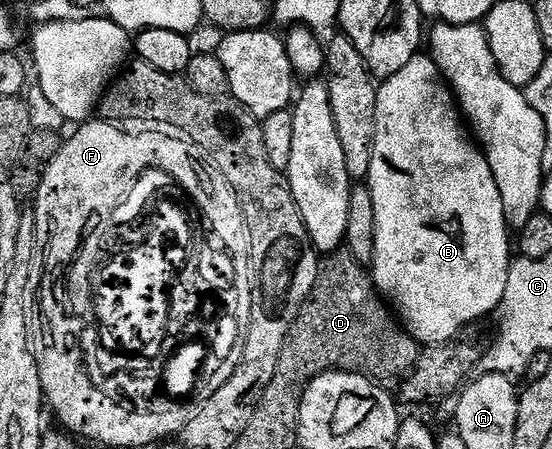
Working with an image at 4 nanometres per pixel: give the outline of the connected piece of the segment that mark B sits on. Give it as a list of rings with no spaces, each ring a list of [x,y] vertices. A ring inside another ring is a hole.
[[[415,55],[411,58],[411,62],[407,62],[407,66],[403,66],[403,70],[399,70],[399,74],[391,74],[380,81],[375,106],[375,138],[367,183],[371,190],[371,198],[375,198],[375,254],[371,265],[373,282],[378,292],[391,305],[392,311],[405,331],[417,341],[418,345],[445,344],[458,334],[464,333],[461,331],[468,324],[473,324],[484,316],[492,317],[507,290],[507,274],[511,263],[511,255],[509,256],[511,229],[505,222],[503,198],[499,198],[499,186],[495,186],[495,174],[491,174],[491,166],[463,119],[453,89],[445,83],[445,78],[437,69],[437,63],[433,61],[432,55]]]

